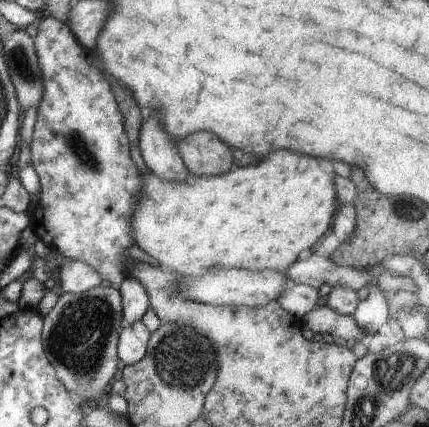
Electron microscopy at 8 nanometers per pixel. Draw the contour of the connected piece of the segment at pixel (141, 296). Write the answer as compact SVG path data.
M125 276L125 280L119 284L118 292L122 307L121 325L131 326L133 322L140 320L149 308L148 293L139 280L129 276Z

